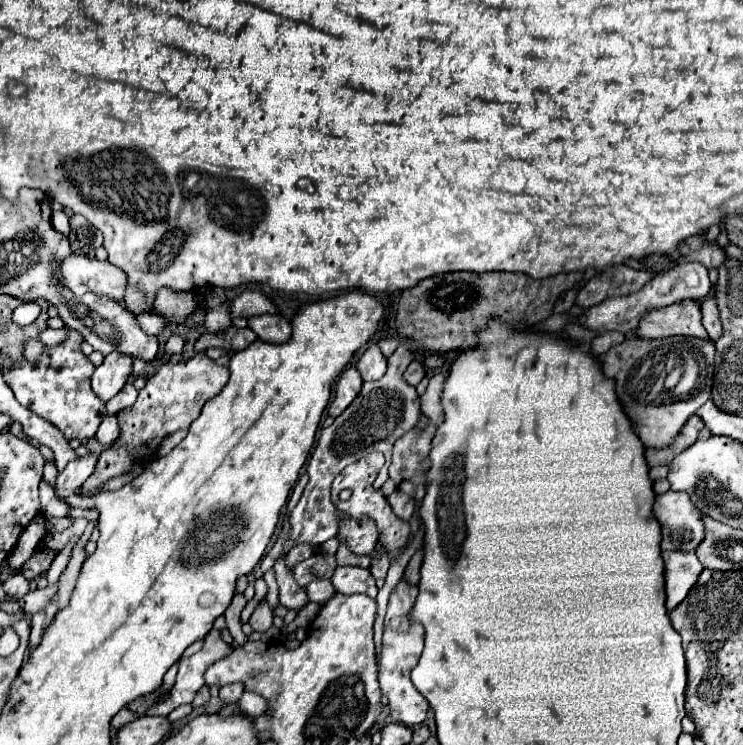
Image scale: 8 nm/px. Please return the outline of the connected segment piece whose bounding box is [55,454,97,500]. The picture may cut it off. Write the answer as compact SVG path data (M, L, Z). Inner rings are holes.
M89 454L89 456L83 456L83 458L77 458L77 460L69 462L67 468L57 474L57 480L55 480L57 498L67 500L71 494L81 490L81 484L93 474L95 464L97 464L95 454Z

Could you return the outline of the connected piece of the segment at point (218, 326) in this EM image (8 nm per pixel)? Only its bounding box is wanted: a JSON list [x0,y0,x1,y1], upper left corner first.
[203,302,232,333]

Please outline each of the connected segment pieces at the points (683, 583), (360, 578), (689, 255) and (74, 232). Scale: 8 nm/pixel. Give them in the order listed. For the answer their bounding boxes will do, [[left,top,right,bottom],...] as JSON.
[[663,552,703,612],[333,566,377,598],[679,234,725,268],[67,214,103,256]]

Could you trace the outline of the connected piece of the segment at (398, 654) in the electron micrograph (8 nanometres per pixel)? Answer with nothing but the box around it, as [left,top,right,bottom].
[379,578,429,728]

